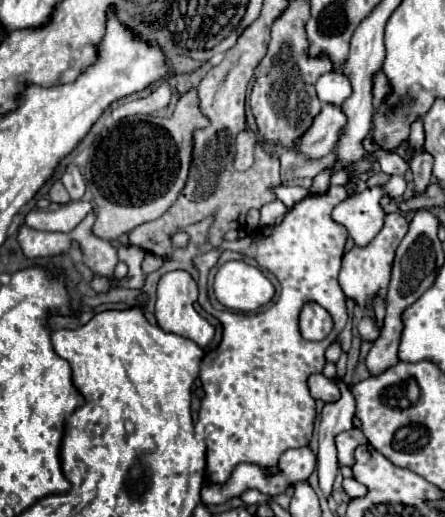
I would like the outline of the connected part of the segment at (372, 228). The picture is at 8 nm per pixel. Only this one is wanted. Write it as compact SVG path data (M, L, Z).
M394 175L388 179L386 185L376 189L364 189L362 193L352 195L344 203L340 203L332 211L332 219L336 219L336 223L342 223L348 229L350 237L358 247L366 247L384 225L384 209L380 205L380 199L384 195L402 197L404 189L404 177Z

